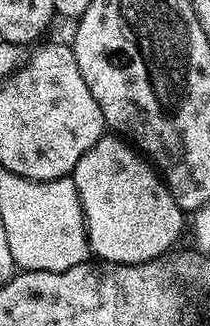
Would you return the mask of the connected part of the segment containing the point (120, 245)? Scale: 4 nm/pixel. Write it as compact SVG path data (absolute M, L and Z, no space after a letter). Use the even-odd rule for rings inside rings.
M105 134L80 157L72 172L72 180L79 192L84 210L90 251L102 261L113 263L145 263L167 254L181 234L185 212L175 203L164 179L147 158L126 139Z

